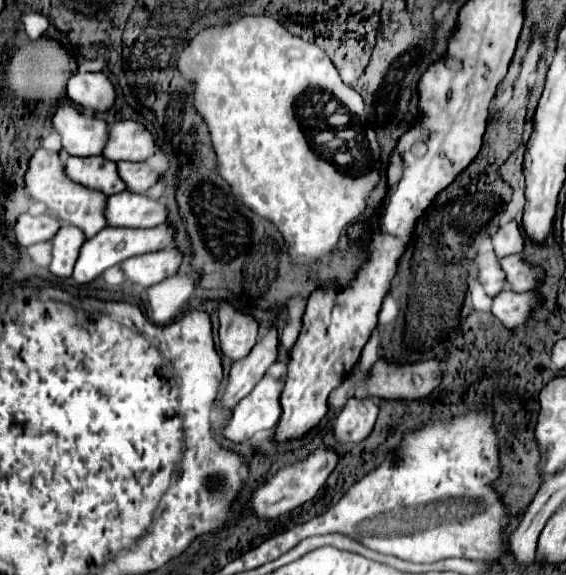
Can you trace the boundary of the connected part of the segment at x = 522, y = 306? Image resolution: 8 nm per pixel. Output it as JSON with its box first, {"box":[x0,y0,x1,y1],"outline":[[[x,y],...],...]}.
{"box":[491,290,535,328],"outline":[[[503,290],[493,298],[493,306],[491,306],[491,314],[505,326],[505,328],[515,328],[523,322],[527,322],[529,312],[535,304],[535,294],[533,292],[525,292],[525,294],[517,294],[513,290]]]}

